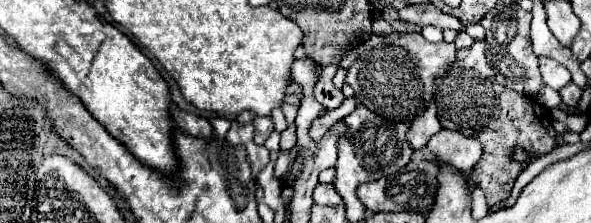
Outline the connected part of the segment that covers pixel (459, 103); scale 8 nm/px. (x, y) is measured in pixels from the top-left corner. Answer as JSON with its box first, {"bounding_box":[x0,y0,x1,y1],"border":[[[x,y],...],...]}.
{"bounding_box":[434,41,556,205],"border":[[[476,41],[468,49],[458,49],[454,63],[442,77],[436,79],[434,101],[438,107],[438,119],[444,129],[472,135],[482,143],[482,157],[472,171],[472,181],[486,193],[488,205],[504,201],[516,177],[524,167],[510,161],[508,151],[514,145],[522,145],[532,153],[532,159],[550,153],[556,147],[556,131],[550,125],[550,111],[514,89],[508,89],[496,81],[496,75],[486,61],[486,43]]]}

